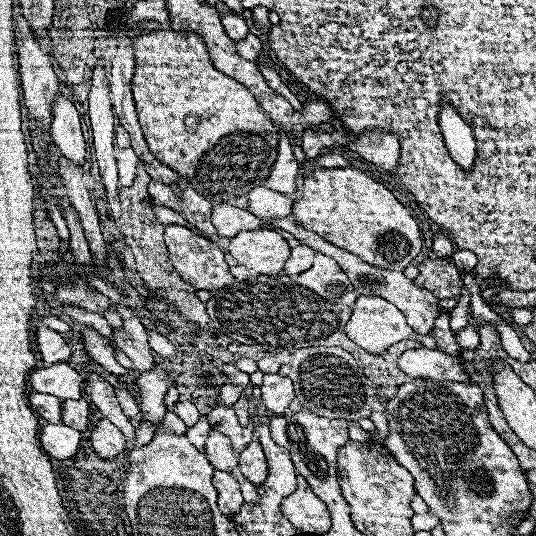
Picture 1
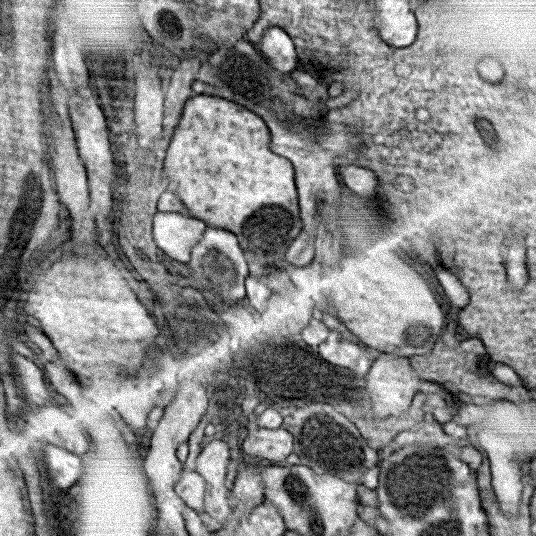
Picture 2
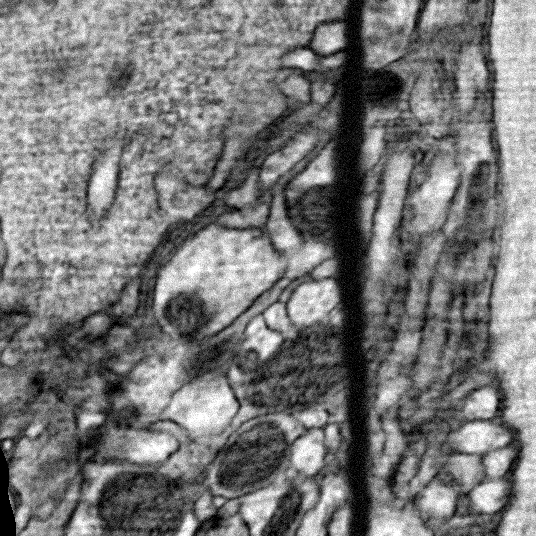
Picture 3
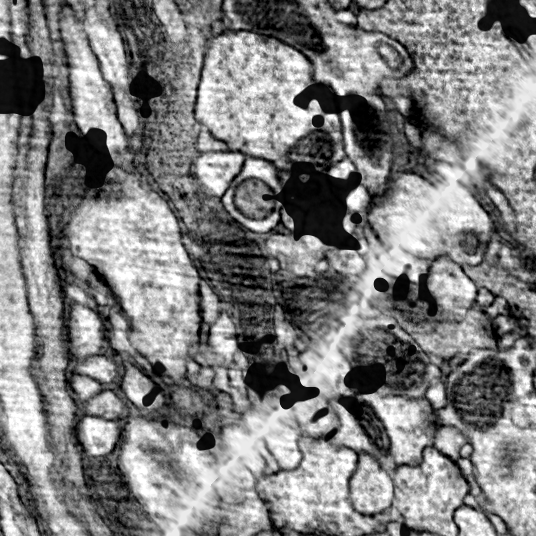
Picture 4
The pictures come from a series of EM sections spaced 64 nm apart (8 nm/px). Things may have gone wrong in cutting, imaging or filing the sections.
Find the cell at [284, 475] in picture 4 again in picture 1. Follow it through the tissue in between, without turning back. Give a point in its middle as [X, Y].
[267, 532]

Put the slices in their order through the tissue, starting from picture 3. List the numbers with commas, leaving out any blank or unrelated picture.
3, 1, 2, 4

